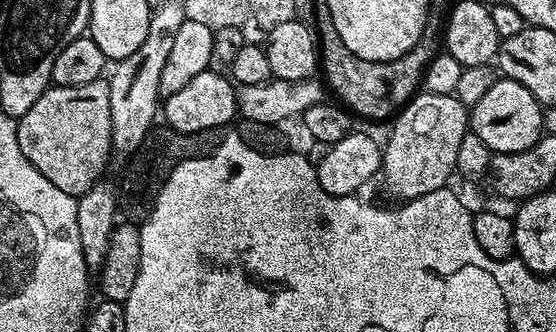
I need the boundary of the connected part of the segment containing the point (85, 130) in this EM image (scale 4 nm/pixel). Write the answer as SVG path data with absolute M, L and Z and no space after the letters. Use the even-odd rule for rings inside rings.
M107 80L82 83L78 87L52 85L16 121L16 134L22 155L30 159L33 167L42 171L58 191L66 191L66 195L78 199L98 184L110 162L112 124Z

